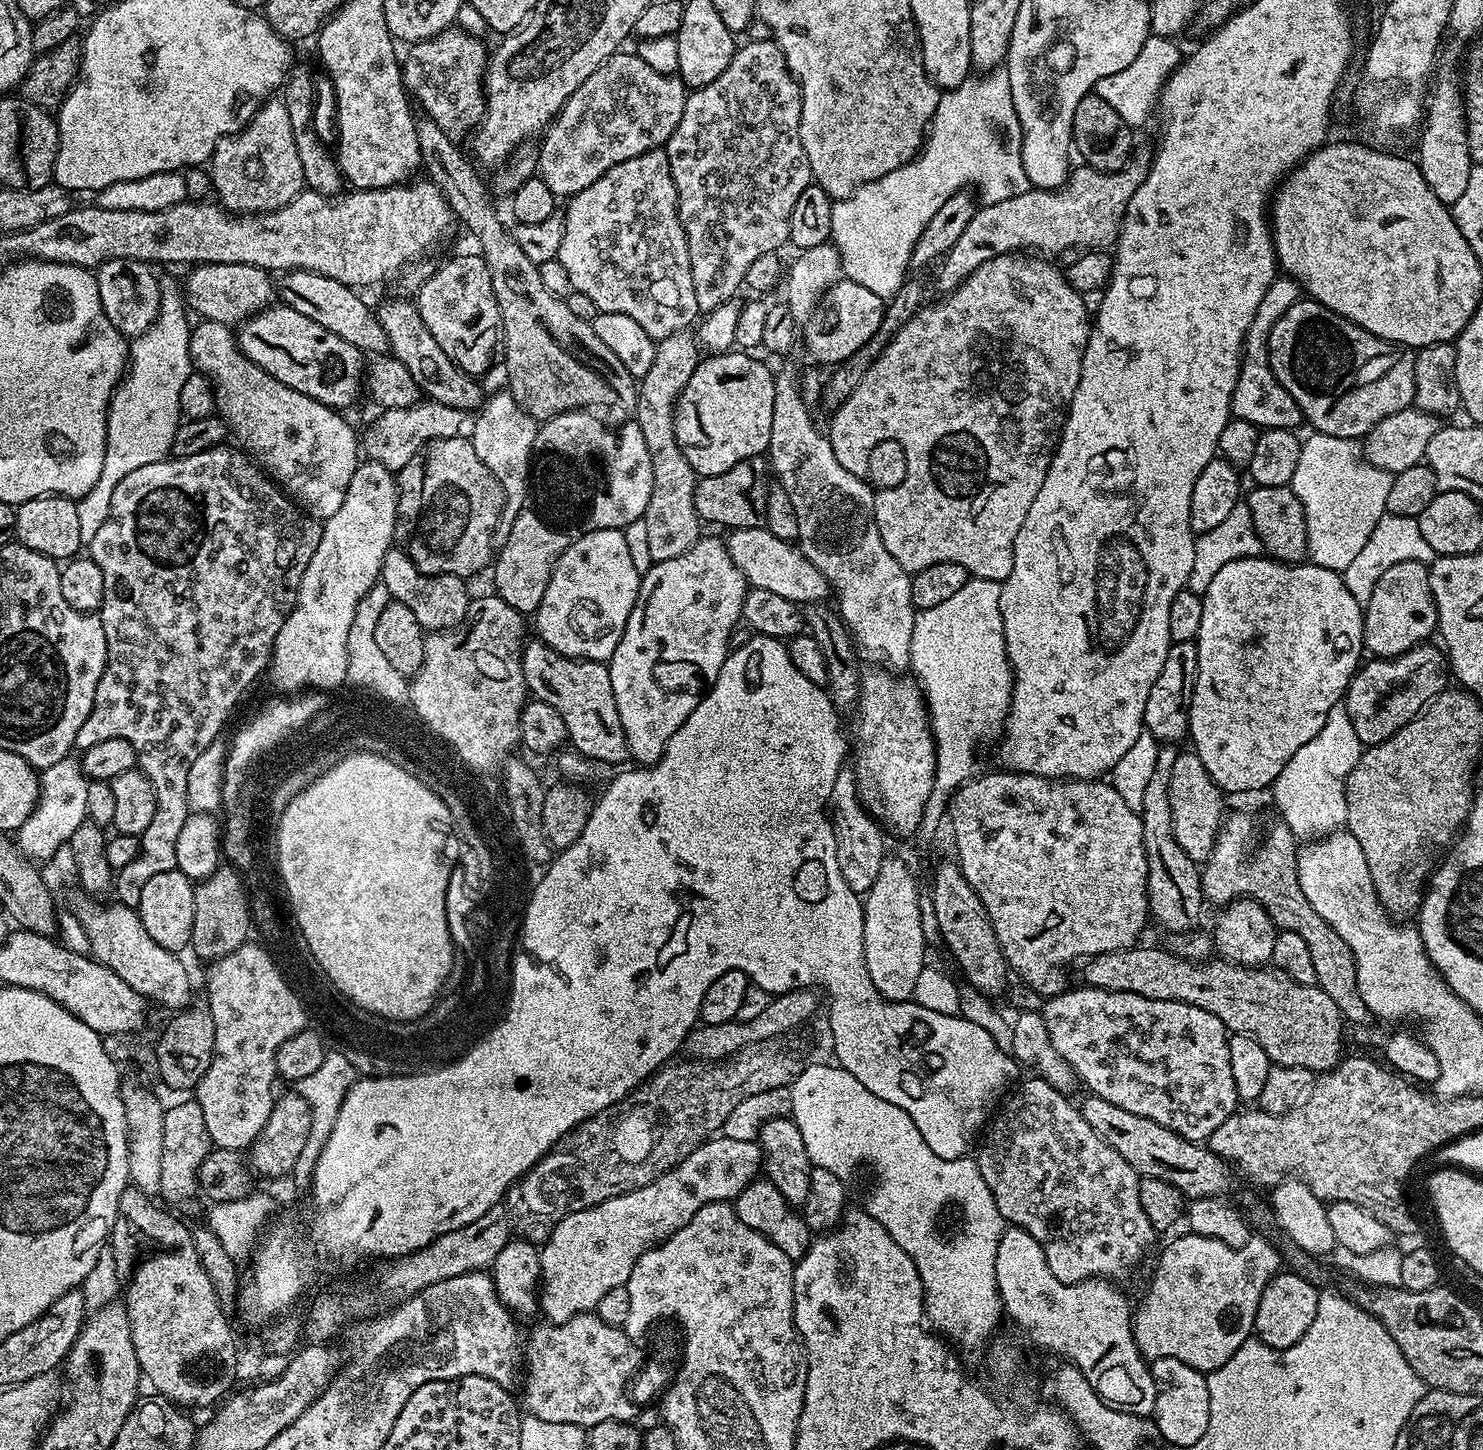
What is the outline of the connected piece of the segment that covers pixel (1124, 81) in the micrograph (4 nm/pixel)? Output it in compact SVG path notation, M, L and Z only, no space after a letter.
M1149 36L1148 41L1138 50L1138 58L1126 66L1126 70L1118 70L1118 74L1109 74L1096 84L1094 92L1110 104L1131 126L1144 124L1157 107L1160 91L1164 88L1168 75L1178 67L1182 59L1182 51L1175 39L1167 36Z

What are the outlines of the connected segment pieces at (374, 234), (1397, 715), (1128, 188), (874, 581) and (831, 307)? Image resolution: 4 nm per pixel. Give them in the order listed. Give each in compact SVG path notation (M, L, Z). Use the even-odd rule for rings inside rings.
M419 178L413 179L411 182L405 182L403 184L395 184L392 188L366 188L363 190L348 190L345 191L343 194L335 197L335 198L326 198L322 194L318 194L317 192L313 192L311 190L305 190L300 192L297 196L295 196L290 203L286 206L282 206L278 210L274 210L273 212L261 212L259 214L233 214L223 208L220 207L219 203L211 202L212 204L192 204L193 202L185 202L183 204L175 204L174 206L170 206L166 210L158 210L157 212L143 212L142 210L106 210L105 208L101 208L99 206L93 206L93 208L76 208L76 206L69 207L68 212L66 214L62 214L58 218L50 218L46 222L42 222L38 226L34 226L30 229L29 232L17 232L9 237L7 237L6 244L9 244L10 247L13 248L14 251L20 252L16 254L23 254L25 257L28 258L35 258L37 260L49 260L50 262L62 262L63 264L73 264L74 266L78 266L79 268L86 268L89 270L96 270L99 269L101 266L107 265L109 262L107 260L121 260L121 262L127 262L130 260L139 260L143 262L153 262L152 260L157 260L160 264L188 264L195 266L197 264L249 264L250 266L258 266L259 268L265 268L269 274L280 274L283 273L285 270L303 270L306 272L317 272L318 274L322 274L326 278L334 278L338 282L342 282L343 284L347 284L349 286L361 286L360 284L380 284L383 282L387 276L392 276L395 274L396 271L399 270L403 264L408 264L411 260L416 260L419 258L420 255L423 254L424 251L427 250L431 244L436 244L439 242L440 239L444 236L444 231L447 230L448 227L451 226L452 220L454 222L454 213L451 208L448 207L447 200L444 199L444 193L440 191L440 187L437 186L435 182L427 178Z
M1425 642L1400 656L1369 659L1369 664L1367 661L1353 676L1342 702L1350 714L1350 722L1354 722L1361 745L1386 742L1386 738L1420 715L1436 695L1445 691L1444 679L1449 679L1450 665L1445 653L1437 645L1436 648L1432 642Z
M1139 154L1116 172L1100 172L1089 166L1073 167L1062 190L1029 187L1028 191L1022 194L1014 194L1014 198L977 207L974 218L970 218L966 230L962 230L962 238L958 238L958 242L954 242L947 256L943 257L941 264L944 265L936 276L937 293L953 292L970 273L978 270L980 263L1001 252L1035 250L1040 254L1052 254L1048 252L1064 252L1067 248L1100 250L1105 246L1115 245L1120 234L1120 223L1124 221L1124 215L1130 206L1130 198L1134 198L1138 186L1142 186L1150 167L1148 154L1138 156Z
M792 372L775 373L776 389L774 390L774 422L770 422L770 442L768 443L767 459L772 459L772 468L776 471L779 487L786 490L786 494L790 498L790 506L794 518L798 520L798 534L796 540L798 547L803 552L806 559L824 575L828 581L829 589L841 600L844 605L838 608L838 615L844 621L845 628L848 629L851 639L854 641L855 647L860 647L861 652L870 660L873 660L873 665L887 666L892 670L900 670L896 668L907 669L909 667L908 655L910 654L910 638L914 634L914 622L916 621L917 609L912 607L912 599L910 598L910 586L912 585L912 576L905 572L904 567L900 565L895 558L890 554L890 550L886 550L886 546L882 542L882 538L878 534L878 526L876 525L876 515L872 509L872 494L873 491L858 479L854 474L850 474L850 470L846 470L846 466L842 466L842 462L838 462L838 458L834 458L834 450L832 444L828 441L827 435L823 431L816 429L816 424L812 421L812 416L808 413L810 408L809 401L805 400L801 385L798 383L798 376ZM875 604L900 604L900 608L872 608Z
M841 278L824 295L824 321L805 332L803 329L802 344L804 340L809 354L827 366L842 364L874 338L874 332L882 324L885 305L885 297L866 290L866 286L858 286L858 282Z

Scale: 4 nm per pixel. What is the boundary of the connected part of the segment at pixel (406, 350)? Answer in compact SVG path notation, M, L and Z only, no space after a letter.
M390 300L380 308L377 307L376 313L379 324L386 331L391 355L406 366L427 399L435 401L436 404L450 406L452 409L460 409L465 414L480 408L486 399L486 392L476 385L479 383L473 377L457 367L438 345L430 330L426 329L425 323L422 322L415 303Z

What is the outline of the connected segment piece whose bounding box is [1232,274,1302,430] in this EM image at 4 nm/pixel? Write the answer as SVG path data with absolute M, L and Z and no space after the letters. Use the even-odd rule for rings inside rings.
M1284 274L1272 281L1270 290L1266 290L1266 298L1258 306L1258 314L1254 314L1254 322L1250 322L1250 330L1244 336L1244 350L1240 361L1240 373L1238 382L1232 391L1232 416L1237 420L1245 420L1256 425L1261 430L1271 428L1298 429L1302 424L1300 407L1294 398L1274 378L1274 370L1270 370L1270 358L1268 357L1268 339L1270 330L1274 330L1274 322L1282 318L1295 300L1301 299L1302 288L1291 276Z

